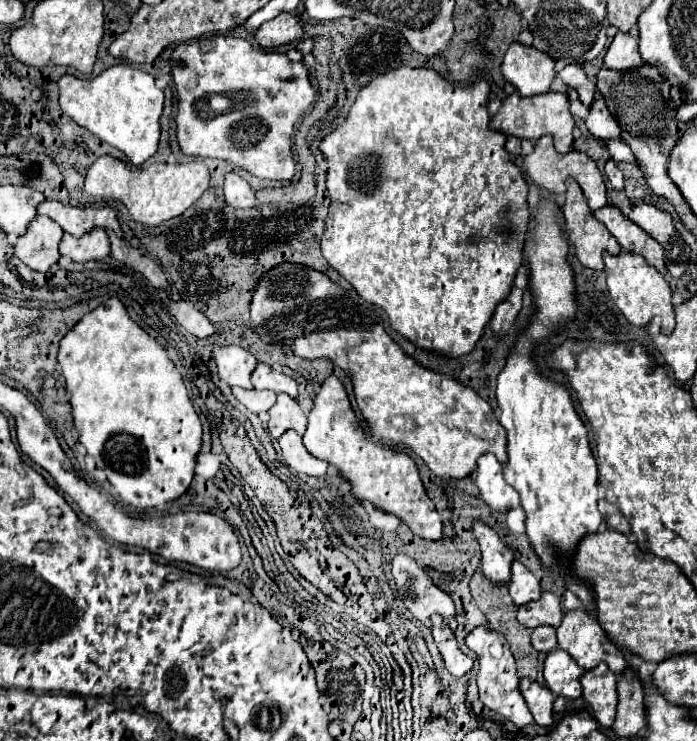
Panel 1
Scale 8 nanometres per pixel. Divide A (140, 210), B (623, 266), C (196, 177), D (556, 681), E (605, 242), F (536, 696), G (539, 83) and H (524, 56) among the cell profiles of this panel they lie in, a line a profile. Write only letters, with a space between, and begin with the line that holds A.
A C
B
D
E
F
G H

